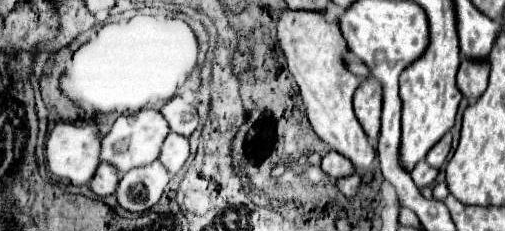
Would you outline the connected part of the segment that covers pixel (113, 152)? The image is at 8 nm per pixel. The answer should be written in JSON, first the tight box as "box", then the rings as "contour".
{"box":[100,109,170,175],"contour":[[[142,109],[138,113],[120,115],[116,119],[116,123],[112,125],[110,133],[104,135],[104,139],[102,139],[100,159],[102,161],[110,161],[118,169],[120,175],[130,171],[130,169],[134,169],[134,167],[144,167],[144,165],[148,165],[148,163],[158,159],[160,147],[162,147],[164,139],[168,137],[168,133],[170,133],[168,121],[156,109]]]}

